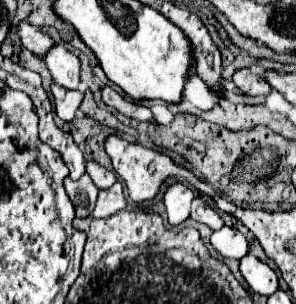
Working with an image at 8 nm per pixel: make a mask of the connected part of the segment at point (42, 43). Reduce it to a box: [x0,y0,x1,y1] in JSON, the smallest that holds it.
[17,21,53,55]

